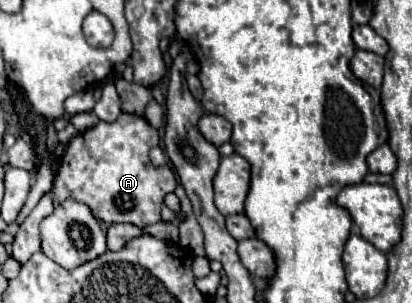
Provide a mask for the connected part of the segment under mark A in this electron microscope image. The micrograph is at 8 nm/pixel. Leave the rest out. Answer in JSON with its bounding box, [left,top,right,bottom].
[52,113,176,227]

